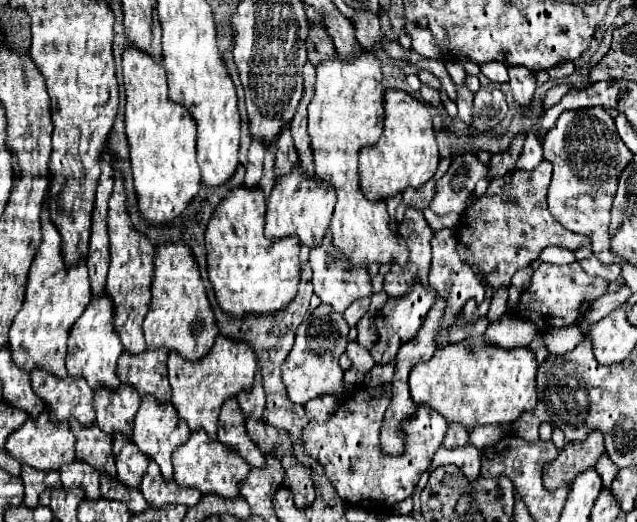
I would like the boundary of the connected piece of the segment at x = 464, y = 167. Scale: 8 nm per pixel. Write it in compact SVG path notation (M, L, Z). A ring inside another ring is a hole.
M474 151L462 155L462 159L454 159L448 173L436 181L430 209L438 215L446 215L452 213L454 207L464 207L480 179L490 181L490 165L482 163Z

